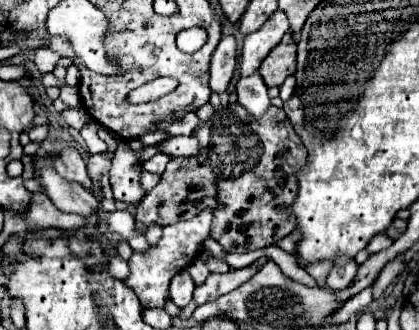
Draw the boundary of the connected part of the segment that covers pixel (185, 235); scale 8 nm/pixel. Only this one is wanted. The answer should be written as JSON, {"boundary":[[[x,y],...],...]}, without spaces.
{"boundary":[[[212,210],[200,212],[192,220],[184,220],[180,224],[172,224],[170,228],[164,228],[164,234],[156,246],[150,246],[148,254],[134,252],[128,266],[130,266],[130,278],[124,280],[126,286],[130,286],[136,296],[140,298],[140,304],[144,308],[164,308],[168,298],[168,286],[174,274],[188,268],[192,260],[202,250],[202,240],[210,236],[210,222],[212,222]]]}

